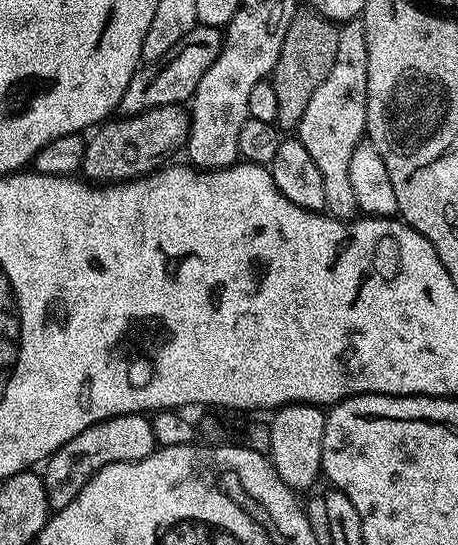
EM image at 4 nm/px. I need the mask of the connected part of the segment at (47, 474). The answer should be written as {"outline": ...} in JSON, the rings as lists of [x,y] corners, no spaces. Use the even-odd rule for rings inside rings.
{"outline":[[[120,414],[87,427],[79,432],[79,436],[49,455],[44,463],[43,477],[50,511],[67,508],[67,504],[71,504],[71,500],[83,492],[83,484],[87,484],[87,480],[91,480],[91,476],[95,476],[95,472],[107,464],[143,460],[143,456],[151,456],[151,452],[158,449],[158,446],[151,421],[145,414]]]}

